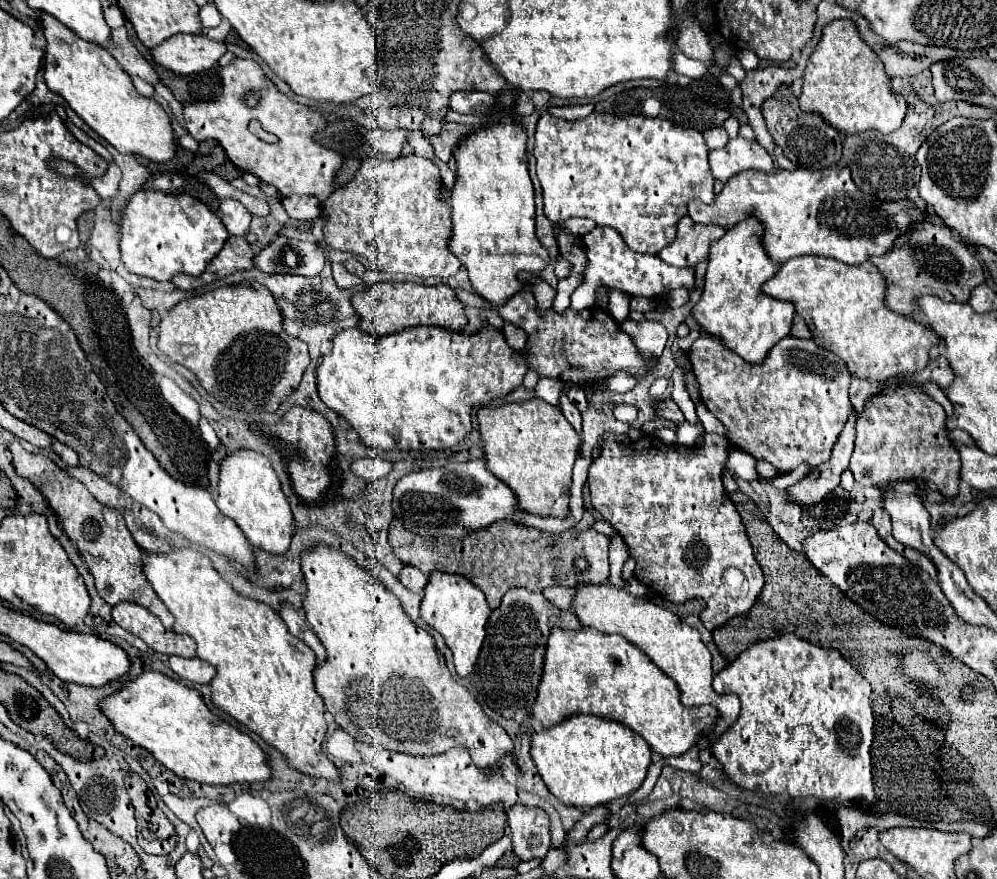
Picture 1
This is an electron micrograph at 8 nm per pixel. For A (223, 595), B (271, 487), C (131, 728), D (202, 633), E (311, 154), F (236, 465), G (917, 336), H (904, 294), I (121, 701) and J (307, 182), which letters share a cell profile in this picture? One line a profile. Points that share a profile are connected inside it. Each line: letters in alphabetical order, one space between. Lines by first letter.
A D
B F
C I
E J
G
H

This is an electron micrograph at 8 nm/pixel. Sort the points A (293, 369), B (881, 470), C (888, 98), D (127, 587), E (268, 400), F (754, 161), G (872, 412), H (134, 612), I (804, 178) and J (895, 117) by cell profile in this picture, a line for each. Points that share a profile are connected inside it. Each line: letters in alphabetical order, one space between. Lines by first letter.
A E
B G
C J
D
F
H
I

